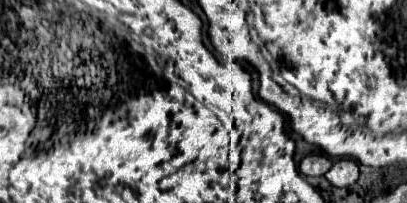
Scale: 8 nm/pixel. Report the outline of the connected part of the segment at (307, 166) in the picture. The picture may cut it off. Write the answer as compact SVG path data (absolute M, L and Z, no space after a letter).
M309 154L301 160L299 168L305 176L323 176L331 168L331 160L323 154Z

